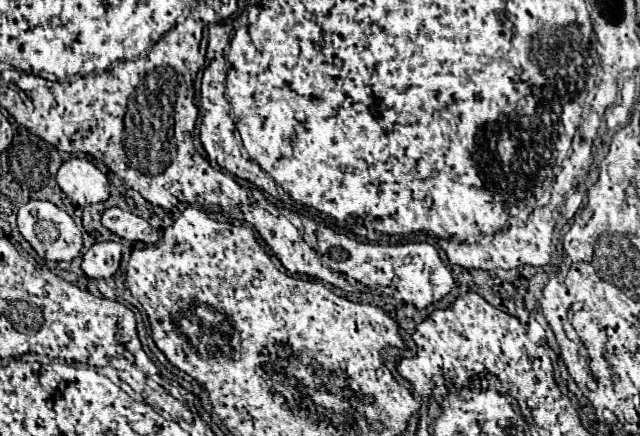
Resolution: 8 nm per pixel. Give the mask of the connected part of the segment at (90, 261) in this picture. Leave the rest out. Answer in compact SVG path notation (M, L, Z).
M100 242L94 244L82 260L82 270L88 278L110 278L120 268L122 244L120 242Z

